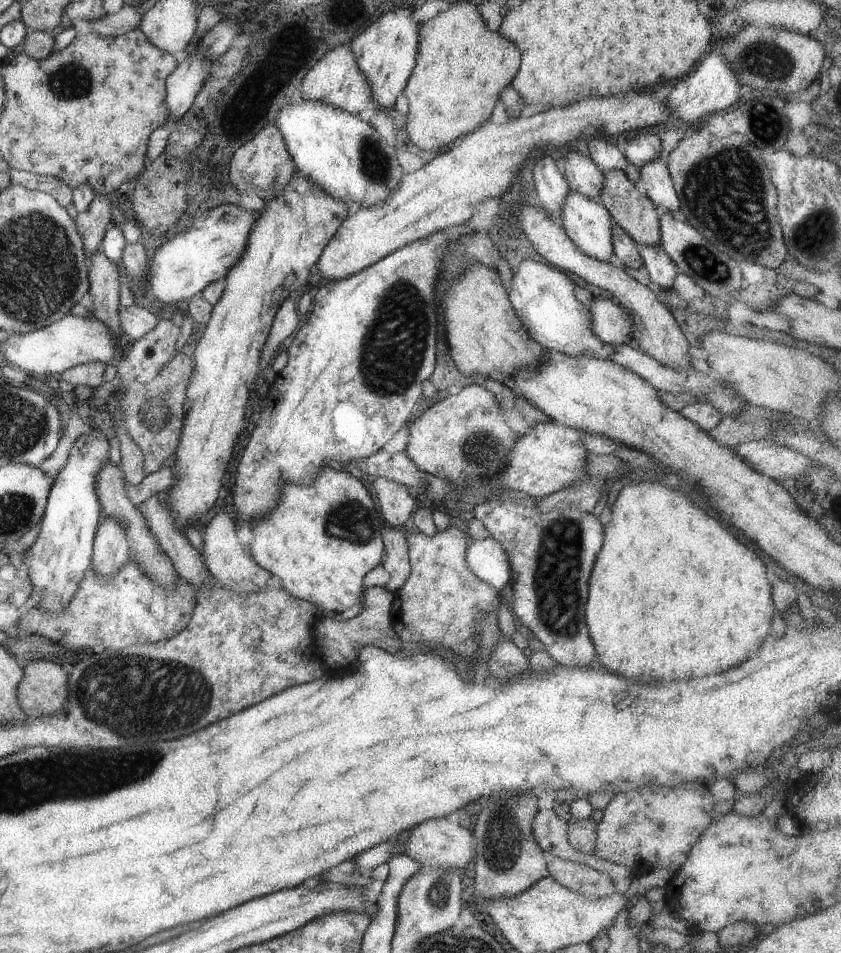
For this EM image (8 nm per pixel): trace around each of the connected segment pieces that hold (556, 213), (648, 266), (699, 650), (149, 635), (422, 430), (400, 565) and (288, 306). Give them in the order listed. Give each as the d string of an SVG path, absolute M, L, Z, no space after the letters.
M543 153L533 166L532 177L541 209L550 217L559 220L562 214L561 206L569 188L557 167L558 164L549 155Z
M642 245L640 256L641 262L649 274L649 280L655 282L664 291L672 289L677 270L665 251L658 245Z
M657 477L657 482L632 481L621 488L610 508L609 522L603 529L602 545L595 556L593 570L591 570L589 582L587 582L585 622L601 664L619 676L627 676L627 678L639 680L639 682L647 682L651 678L687 680L687 678L701 678L707 674L723 672L723 670L727 670L727 666L737 664L747 658L747 652L751 648L755 648L755 644L759 644L759 640L763 640L763 636L769 632L769 624L771 624L771 616L773 616L772 598L769 598L772 587L771 578L765 571L763 562L753 550L749 550L739 540L735 540L735 536L731 532L727 532L727 528L723 528L715 518L707 516L701 508L693 506L685 494L667 488L667 484L670 482L675 486L673 479L667 480L663 485L661 477Z
M127 563L115 576L101 578L90 568L85 571L73 598L61 614L49 614L34 606L17 620L17 631L38 634L65 648L102 648L114 651L132 644L169 640L181 632L191 618L196 592L179 575L171 588L153 584L133 563Z
M476 384L462 387L455 395L433 403L408 426L408 442L404 453L419 471L435 478L455 479L489 478L505 468L509 450L519 434L504 421L499 402L486 388Z
M385 523L381 527L381 538L383 538L382 545L386 556L382 567L389 573L389 580L384 588L394 593L410 575L405 529Z
M287 296L287 298L279 304L279 308L277 308L277 312L274 314L269 334L267 334L267 338L263 343L260 356L263 364L272 362L281 341L285 340L291 332L295 332L295 328L297 328L300 319L301 316L296 309L295 300Z

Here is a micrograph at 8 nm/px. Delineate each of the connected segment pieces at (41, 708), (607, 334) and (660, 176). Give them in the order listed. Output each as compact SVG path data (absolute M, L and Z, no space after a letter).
M29 660L22 665L23 678L19 680L18 704L27 717L49 716L57 714L65 708L67 698L68 674L61 669L61 665L46 660Z
M593 296L589 302L591 316L591 332L607 346L625 345L625 340L631 340L633 318L623 306L613 300Z
M658 158L643 164L639 169L640 181L645 186L645 196L659 209L673 214L679 208L679 198L675 194L667 167Z

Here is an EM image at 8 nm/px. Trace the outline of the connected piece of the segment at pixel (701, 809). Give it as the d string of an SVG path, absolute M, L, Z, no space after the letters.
M695 781L683 782L677 784L673 788L635 788L629 790L625 794L617 794L609 800L602 810L602 816L597 821L597 834L595 835L595 848L593 853L601 860L607 860L611 864L624 864L629 870L637 870L639 868L639 860L654 864L662 864L667 866L670 863L680 867L688 852L695 844L695 840L699 838L701 830L707 828L713 816L713 804L715 804L713 796L707 786L699 784Z

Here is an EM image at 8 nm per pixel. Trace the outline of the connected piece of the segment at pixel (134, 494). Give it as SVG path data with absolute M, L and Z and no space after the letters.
M171 461L166 462L161 469L144 476L137 485L130 485L126 482L123 488L131 504L138 505L155 493L165 495L166 491L175 484L175 472L171 466Z

